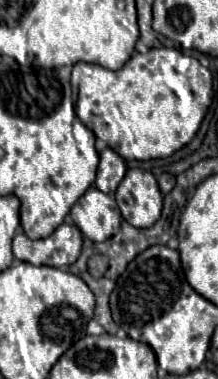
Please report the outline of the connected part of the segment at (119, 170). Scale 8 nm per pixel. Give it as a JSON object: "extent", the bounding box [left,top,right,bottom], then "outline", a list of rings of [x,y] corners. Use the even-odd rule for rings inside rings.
{"extent":[95,149,125,195],"outline":[[[103,149],[99,153],[99,167],[97,167],[97,177],[95,177],[95,187],[107,195],[113,195],[119,181],[125,177],[125,161],[113,151],[113,149]]]}

